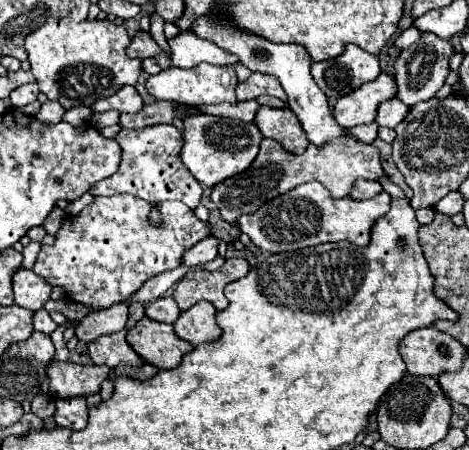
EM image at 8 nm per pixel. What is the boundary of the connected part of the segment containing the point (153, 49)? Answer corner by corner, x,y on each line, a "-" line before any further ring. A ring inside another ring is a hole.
139,31
133,37
131,45
127,47
127,55
135,57
135,59
141,59
141,61
147,59
147,57
157,57
159,53
161,53
159,45
153,41
151,33
145,33
145,31

